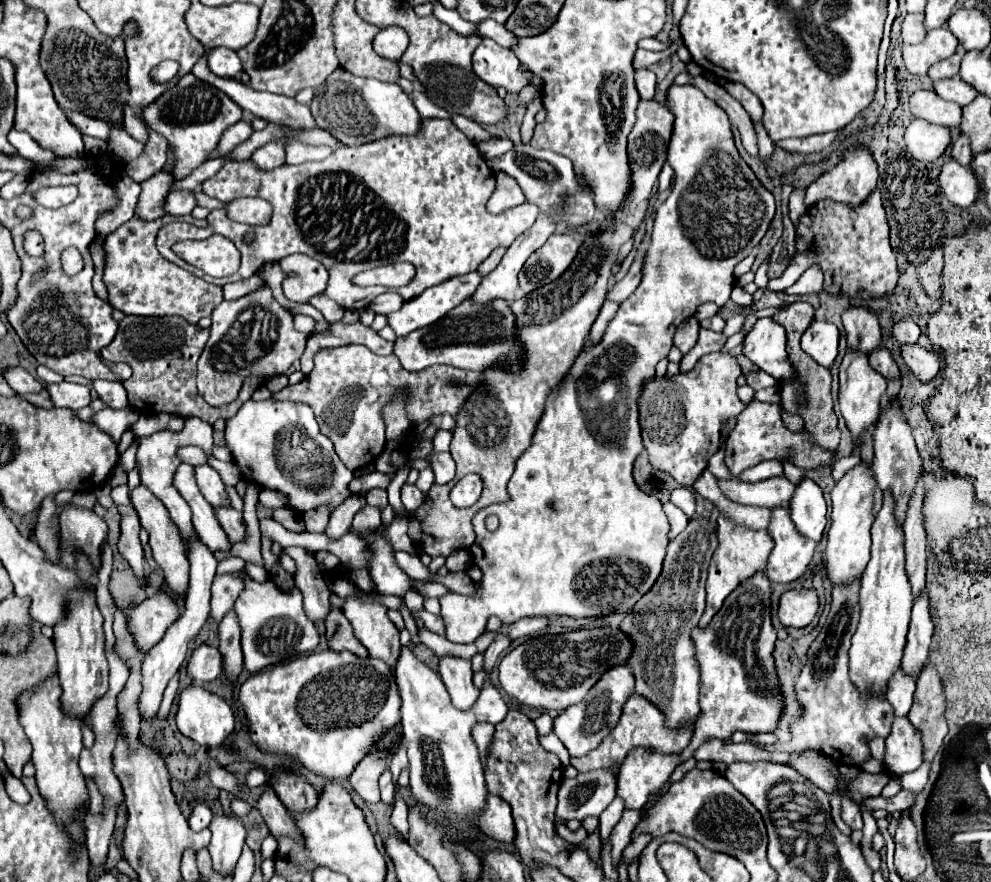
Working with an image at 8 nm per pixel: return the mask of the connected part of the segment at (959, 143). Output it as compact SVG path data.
M960 134L958 136L958 140L952 144L952 158L956 160L956 162L960 162L962 166L968 166L970 162L972 162L972 158L974 158L974 154L972 154L972 150L970 150L970 144L968 144L968 138L964 136L964 134Z

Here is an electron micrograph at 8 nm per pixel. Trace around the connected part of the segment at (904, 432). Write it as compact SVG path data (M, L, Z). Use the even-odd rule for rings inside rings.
M890 404L884 410L884 416L880 416L880 424L876 426L874 432L874 464L872 464L872 472L876 478L876 484L882 488L882 492L890 492L896 504L896 520L900 522L900 526L906 520L906 510L908 504L914 496L914 488L916 488L916 480L920 478L922 470L922 460L920 454L916 450L914 438L912 438L912 430L906 424L900 406L898 404Z

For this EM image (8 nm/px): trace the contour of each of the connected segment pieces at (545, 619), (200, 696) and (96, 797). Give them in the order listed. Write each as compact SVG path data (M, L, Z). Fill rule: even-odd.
M536 616L536 618L522 618L522 620L518 620L518 622L514 622L512 626L502 626L498 632L508 632L510 634L510 638L512 640L516 640L516 638L520 638L520 636L528 636L528 634L532 634L532 632L538 632L538 630L542 630L542 628L546 628L548 626L548 622L550 622L550 616Z
M190 684L180 694L178 712L176 712L176 726L184 736L198 742L200 746L216 748L234 730L234 712L232 712L232 706L226 700L222 700L220 696L204 690L198 684Z
M85 777L85 780L86 785L88 786L88 792L90 794L90 806L88 811L92 814L97 814L104 806L104 798L100 792L98 792L96 784L94 784L90 778Z

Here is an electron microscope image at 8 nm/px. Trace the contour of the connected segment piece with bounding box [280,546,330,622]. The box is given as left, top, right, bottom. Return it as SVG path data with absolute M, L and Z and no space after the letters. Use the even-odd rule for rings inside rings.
M290 546L282 548L280 554L286 554L294 558L296 562L296 574L294 574L294 584L300 588L304 596L304 610L306 616L312 622L324 622L328 612L330 612L330 590L324 582L324 576L320 572L318 562L304 552L300 546Z

